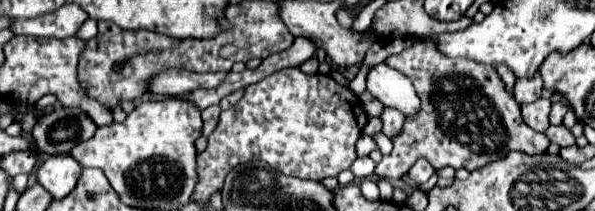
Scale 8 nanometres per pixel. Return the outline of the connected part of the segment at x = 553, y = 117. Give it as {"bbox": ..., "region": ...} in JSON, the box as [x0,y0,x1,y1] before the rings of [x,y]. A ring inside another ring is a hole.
{"bbox":[549,103,567,125],"region":[[[553,103],[551,105],[551,113],[549,113],[549,121],[551,121],[551,125],[561,125],[561,121],[563,121],[563,115],[567,113],[567,105],[565,103]]]}

